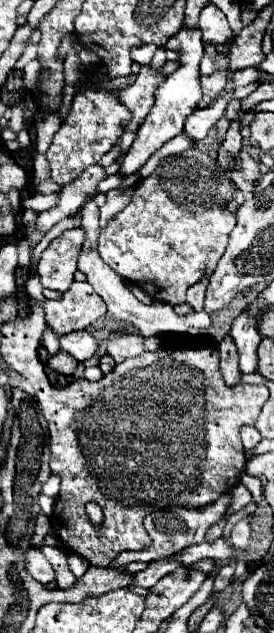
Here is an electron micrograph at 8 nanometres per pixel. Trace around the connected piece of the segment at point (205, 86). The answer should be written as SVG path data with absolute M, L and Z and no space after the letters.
M214 72L210 76L200 76L200 82L202 82L202 100L200 100L200 108L206 108L222 90L226 90L226 84L228 84L228 78L226 78L226 72Z

